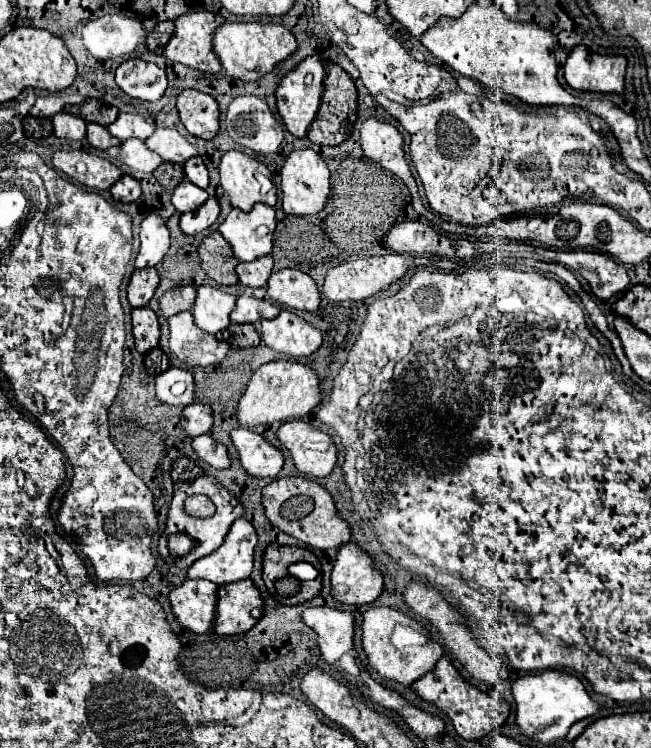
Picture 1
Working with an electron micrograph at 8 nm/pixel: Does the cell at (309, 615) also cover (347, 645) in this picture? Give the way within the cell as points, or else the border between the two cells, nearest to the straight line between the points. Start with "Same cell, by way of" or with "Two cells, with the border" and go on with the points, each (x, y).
Same cell, by way of (312, 617), (328, 638)

